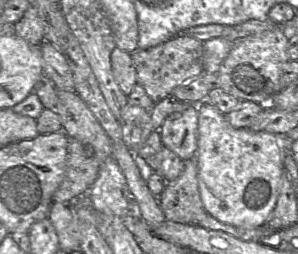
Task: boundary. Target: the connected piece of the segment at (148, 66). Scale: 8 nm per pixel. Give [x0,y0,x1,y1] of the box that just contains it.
[129,35,203,103]

